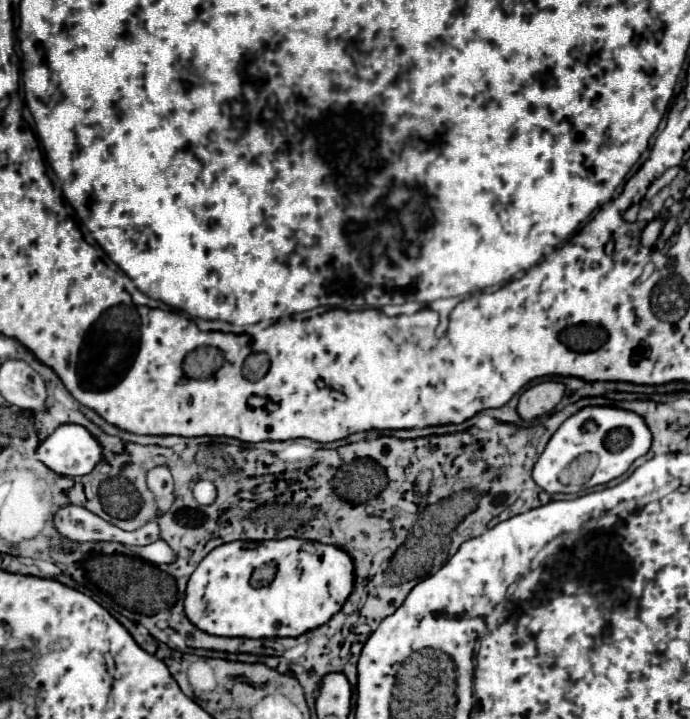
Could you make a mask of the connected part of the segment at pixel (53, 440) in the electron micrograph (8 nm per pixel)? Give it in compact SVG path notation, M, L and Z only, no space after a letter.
M61 425L37 447L37 459L62 476L91 473L103 459L101 445L81 425Z

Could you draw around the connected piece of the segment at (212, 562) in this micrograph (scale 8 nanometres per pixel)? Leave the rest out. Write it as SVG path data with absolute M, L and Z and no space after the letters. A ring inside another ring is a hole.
M279 539L261 541L255 547L247 547L243 541L233 541L213 549L193 571L187 593L185 593L185 613L189 621L217 637L249 637L249 639L269 639L269 637L299 637L323 623L327 623L347 601L353 591L353 561L351 557L335 545L323 545L305 539ZM275 563L275 579L263 587L253 587L249 583L253 571L261 565Z

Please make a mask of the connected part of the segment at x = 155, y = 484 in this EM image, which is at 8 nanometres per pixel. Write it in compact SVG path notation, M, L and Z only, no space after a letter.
M155 467L147 473L147 485L155 493L155 503L159 505L159 515L163 515L175 501L173 477L167 467Z

